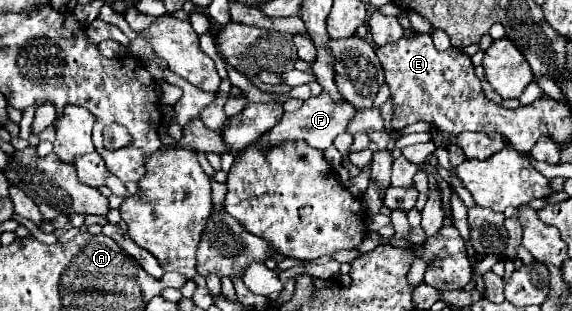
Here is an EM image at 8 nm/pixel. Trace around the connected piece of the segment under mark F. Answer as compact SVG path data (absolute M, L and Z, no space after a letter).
M319 94L315 98L309 98L307 102L303 102L303 106L297 110L297 112L285 112L281 122L277 122L269 132L265 132L259 142L255 142L257 148L261 150L267 150L267 148L273 148L273 146L279 146L283 142L289 142L289 140L303 140L307 146L311 148L317 148L317 150L327 150L335 136L345 132L349 120L353 118L355 114L355 106L345 102L345 104L335 104L329 94Z

